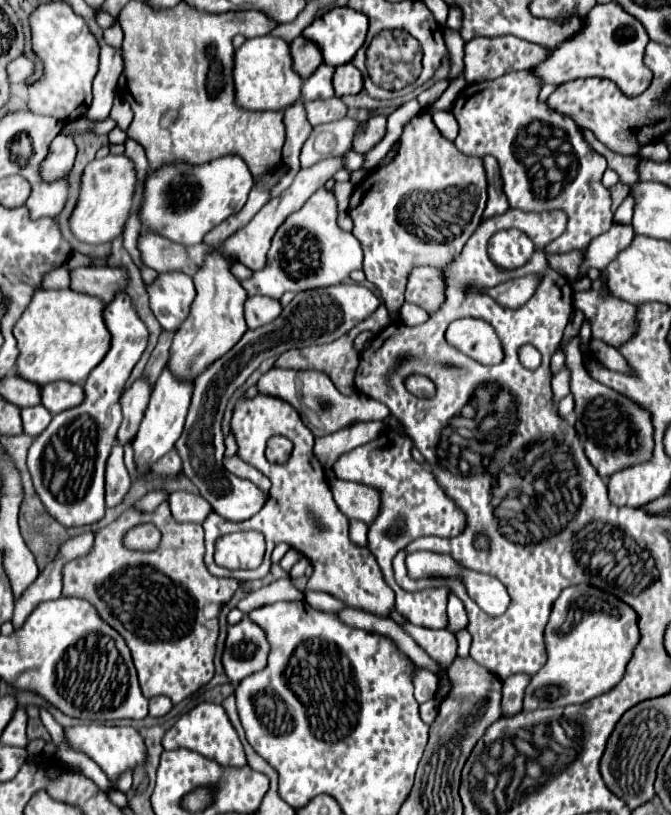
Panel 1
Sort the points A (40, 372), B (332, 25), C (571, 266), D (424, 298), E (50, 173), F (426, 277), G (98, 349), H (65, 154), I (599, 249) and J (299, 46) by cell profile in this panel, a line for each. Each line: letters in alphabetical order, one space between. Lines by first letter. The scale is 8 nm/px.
A G
B
C
D F
E H
I
J

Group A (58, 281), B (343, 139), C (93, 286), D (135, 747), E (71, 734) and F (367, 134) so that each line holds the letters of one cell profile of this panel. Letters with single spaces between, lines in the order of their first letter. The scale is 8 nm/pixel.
A
B
C
D E
F

